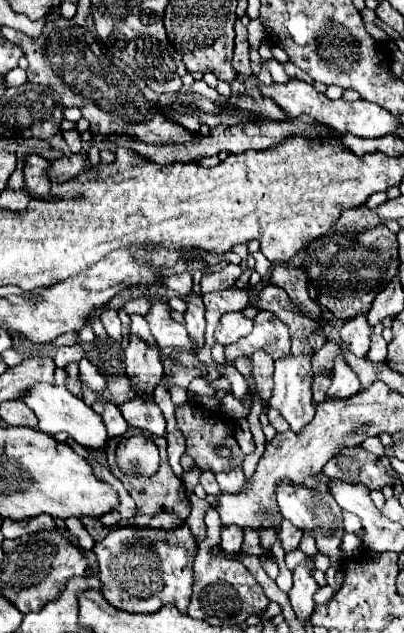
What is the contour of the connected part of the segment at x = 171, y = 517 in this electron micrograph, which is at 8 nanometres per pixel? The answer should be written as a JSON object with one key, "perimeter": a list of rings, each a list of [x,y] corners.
{"perimeter":[[[153,437],[153,443],[159,447],[161,453],[161,467],[155,475],[151,477],[135,477],[135,475],[127,475],[119,469],[119,465],[111,465],[113,473],[123,481],[125,489],[129,491],[129,495],[133,497],[133,501],[137,503],[137,515],[135,515],[135,523],[139,527],[149,527],[149,529],[161,529],[161,531],[171,531],[179,525],[185,523],[185,519],[189,517],[191,511],[191,503],[189,503],[189,495],[185,491],[183,481],[173,473],[169,459],[167,459],[167,441],[165,437]]]}

